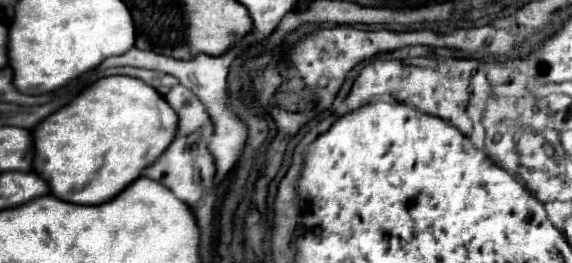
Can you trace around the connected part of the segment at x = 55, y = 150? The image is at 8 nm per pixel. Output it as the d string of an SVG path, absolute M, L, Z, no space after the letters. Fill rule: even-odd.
M107 76L85 88L71 104L47 116L35 130L37 144L35 172L49 184L51 194L73 204L103 204L133 184L141 172L151 166L173 142L177 132L177 114L163 96L133 76Z

